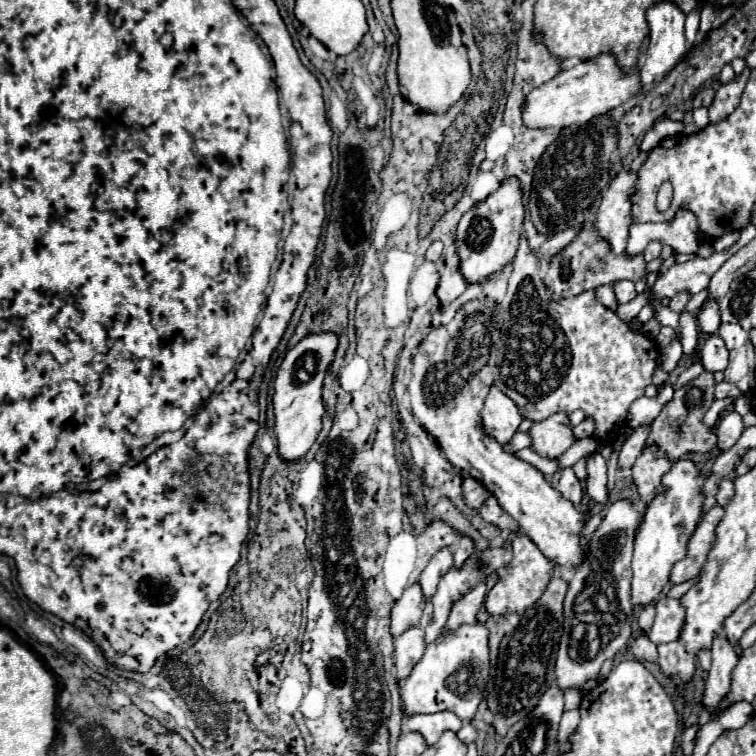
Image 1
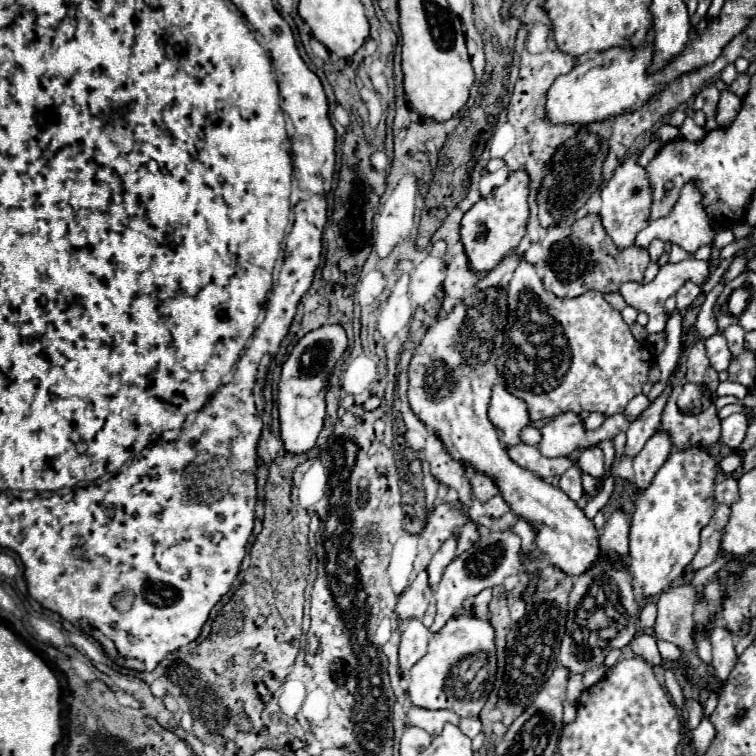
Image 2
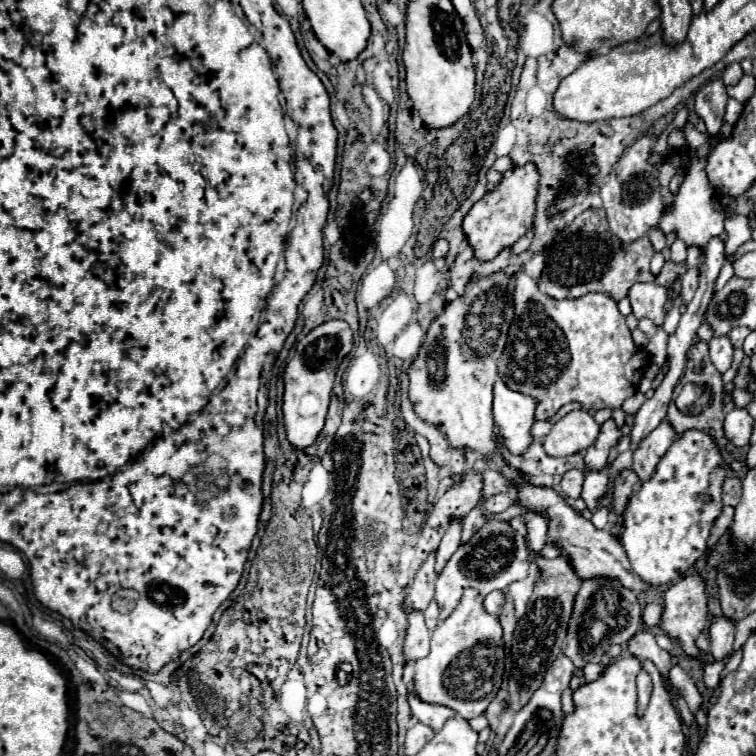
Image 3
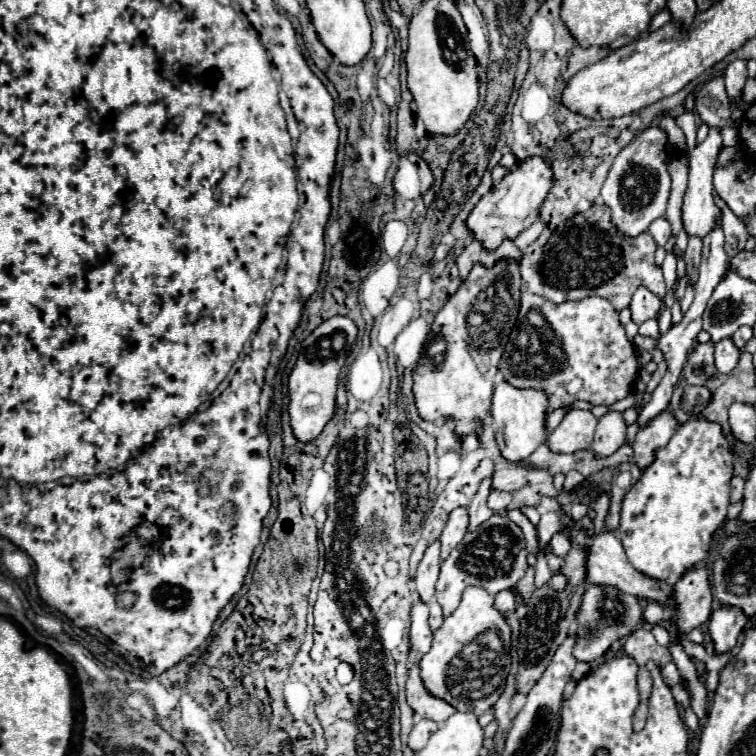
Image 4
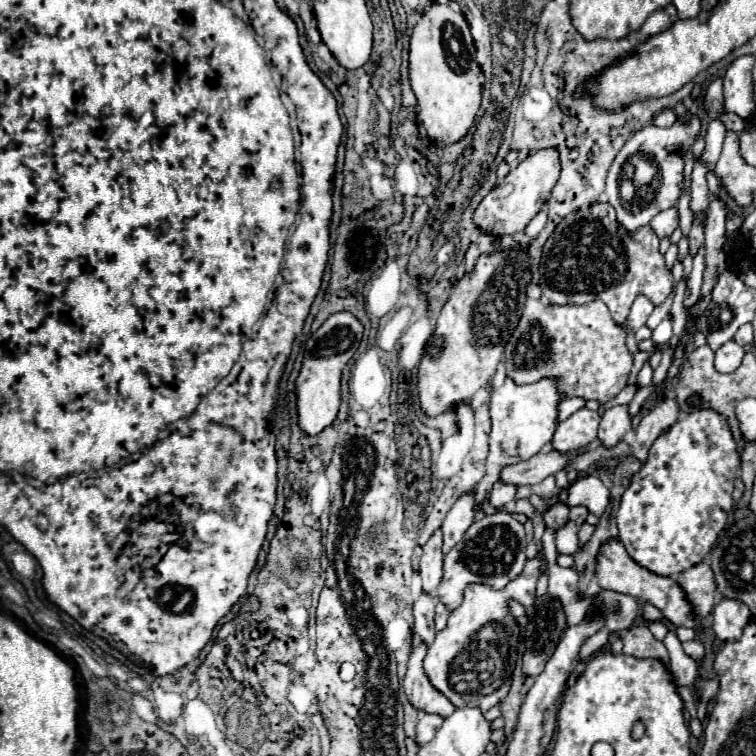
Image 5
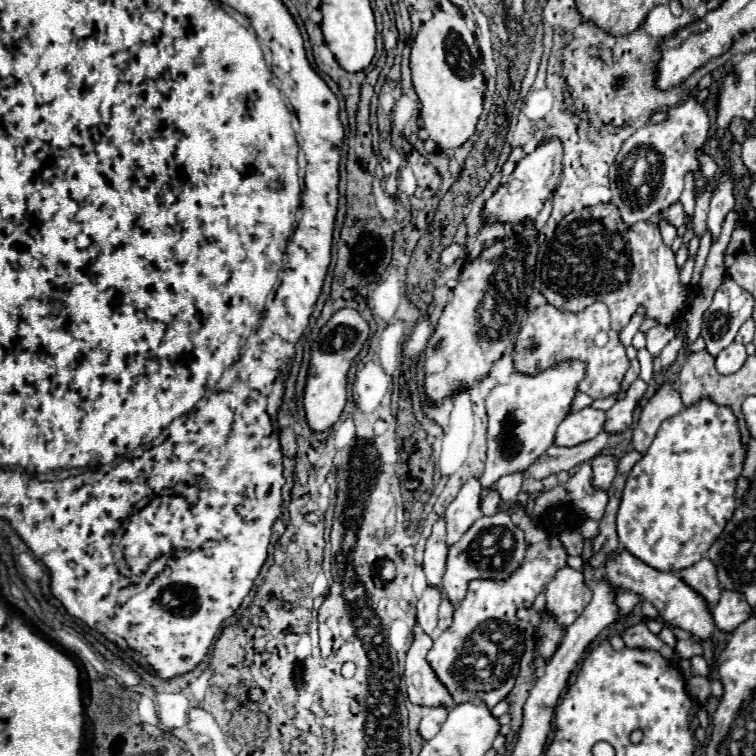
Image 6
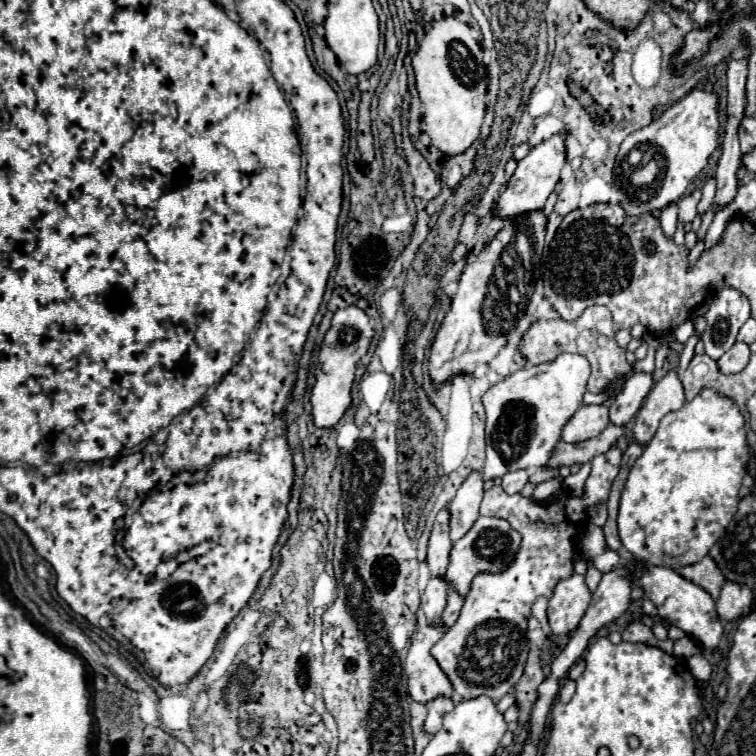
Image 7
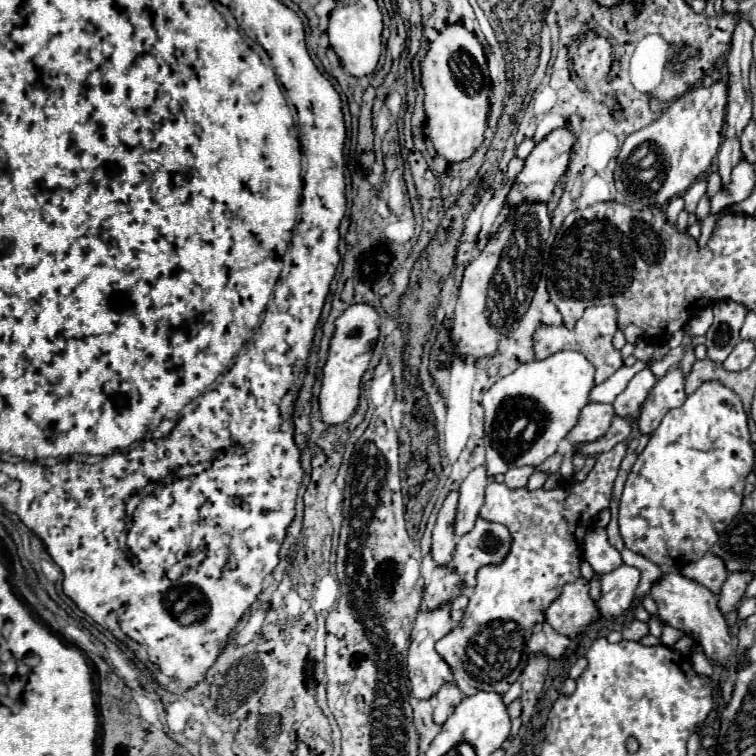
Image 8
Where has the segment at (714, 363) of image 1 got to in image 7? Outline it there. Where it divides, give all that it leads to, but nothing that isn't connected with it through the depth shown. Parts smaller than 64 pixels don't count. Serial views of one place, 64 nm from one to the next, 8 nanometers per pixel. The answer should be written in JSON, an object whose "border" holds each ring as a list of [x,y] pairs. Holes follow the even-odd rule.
{"border":[[[736,342],[722,358],[718,360],[718,368],[722,374],[736,374],[740,372],[750,360],[750,348],[744,342]]]}

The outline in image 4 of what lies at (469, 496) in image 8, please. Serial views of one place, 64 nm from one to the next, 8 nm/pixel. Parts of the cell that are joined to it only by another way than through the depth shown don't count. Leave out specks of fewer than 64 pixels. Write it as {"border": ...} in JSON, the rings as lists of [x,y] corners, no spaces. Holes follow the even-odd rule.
{"border":[[[456,508],[450,516],[448,516],[448,524],[440,536],[440,544],[442,544],[442,552],[440,558],[446,560],[448,554],[460,544],[460,540],[466,534],[466,526],[468,526],[468,512],[466,508]]]}

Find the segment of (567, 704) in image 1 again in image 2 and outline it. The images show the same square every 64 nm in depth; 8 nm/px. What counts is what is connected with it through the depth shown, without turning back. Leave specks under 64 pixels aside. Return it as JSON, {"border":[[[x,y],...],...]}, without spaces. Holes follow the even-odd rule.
{"border":[[[571,675],[567,683],[566,700],[572,705],[577,705],[578,698],[584,689],[583,676]]]}

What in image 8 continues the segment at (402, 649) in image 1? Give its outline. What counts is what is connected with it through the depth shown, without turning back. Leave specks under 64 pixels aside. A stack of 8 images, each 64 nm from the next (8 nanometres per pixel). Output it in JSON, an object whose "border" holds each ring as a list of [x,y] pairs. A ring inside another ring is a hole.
{"border":[[[450,566],[434,568],[430,584],[424,588],[422,606],[426,610],[436,610],[436,608],[444,606],[456,592],[458,584],[460,584],[460,576],[456,576],[456,572],[452,572]]]}

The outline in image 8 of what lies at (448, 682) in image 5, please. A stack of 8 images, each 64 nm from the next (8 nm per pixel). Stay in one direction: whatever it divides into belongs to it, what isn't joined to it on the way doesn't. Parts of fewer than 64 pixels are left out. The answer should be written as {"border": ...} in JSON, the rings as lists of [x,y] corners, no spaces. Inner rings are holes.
{"border":[[[622,442],[616,444],[610,452],[604,452],[596,458],[594,468],[588,472],[584,482],[576,482],[576,484],[566,482],[562,486],[562,490],[560,490],[560,486],[556,486],[554,490],[540,488],[540,490],[530,492],[526,488],[518,488],[518,490],[504,488],[504,482],[490,482],[488,484],[486,502],[480,508],[480,516],[484,520],[492,520],[492,522],[500,522],[500,524],[508,526],[508,530],[512,532],[512,538],[514,538],[512,552],[506,556],[504,564],[480,568],[480,572],[476,576],[474,594],[464,610],[462,620],[458,622],[456,628],[452,628],[450,634],[446,634],[442,640],[436,642],[436,652],[450,666],[450,670],[454,674],[454,682],[464,696],[472,696],[482,690],[506,694],[508,688],[518,680],[518,676],[526,668],[526,662],[528,662],[528,646],[526,644],[532,634],[532,626],[534,626],[534,622],[544,620],[544,612],[546,612],[548,604],[552,600],[556,600],[556,596],[560,596],[560,588],[566,582],[572,582],[572,580],[576,580],[576,576],[580,576],[578,566],[582,560],[574,560],[574,546],[578,546],[582,550],[584,536],[592,530],[596,514],[610,506],[612,484],[618,476],[618,466],[624,458],[624,452],[626,452],[626,444],[622,444]]]}

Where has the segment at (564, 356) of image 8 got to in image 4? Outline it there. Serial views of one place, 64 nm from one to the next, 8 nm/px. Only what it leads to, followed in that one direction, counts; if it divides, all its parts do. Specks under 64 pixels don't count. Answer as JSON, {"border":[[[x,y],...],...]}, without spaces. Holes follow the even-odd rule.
{"border":[[[500,382],[494,388],[494,398],[492,398],[492,420],[498,426],[496,432],[496,440],[498,446],[504,454],[504,458],[508,460],[524,460],[528,458],[540,444],[546,442],[548,430],[544,428],[544,420],[546,420],[546,406],[548,406],[548,398],[544,396],[544,392],[536,392],[536,390],[520,390],[520,388],[512,388],[508,382]],[[486,478],[482,484],[480,484],[480,490],[476,494],[476,498],[472,500],[470,508],[468,508],[468,532],[476,530],[482,522],[486,522],[494,512],[486,506],[486,498],[490,494],[490,478]]]}

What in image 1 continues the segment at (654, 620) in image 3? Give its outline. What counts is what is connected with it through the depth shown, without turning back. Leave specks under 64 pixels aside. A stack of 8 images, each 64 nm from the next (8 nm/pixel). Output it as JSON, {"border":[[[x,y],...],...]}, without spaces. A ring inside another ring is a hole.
{"border":[[[648,604],[642,608],[642,612],[638,614],[638,626],[642,632],[648,632],[652,628],[652,622],[654,622],[654,606]]]}

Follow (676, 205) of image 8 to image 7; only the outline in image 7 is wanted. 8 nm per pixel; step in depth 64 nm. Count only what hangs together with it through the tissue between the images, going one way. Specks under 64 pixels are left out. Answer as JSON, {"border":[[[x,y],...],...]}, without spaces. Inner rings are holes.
{"border":[[[670,204],[660,212],[660,224],[666,232],[666,238],[670,238],[676,232],[676,204]]]}

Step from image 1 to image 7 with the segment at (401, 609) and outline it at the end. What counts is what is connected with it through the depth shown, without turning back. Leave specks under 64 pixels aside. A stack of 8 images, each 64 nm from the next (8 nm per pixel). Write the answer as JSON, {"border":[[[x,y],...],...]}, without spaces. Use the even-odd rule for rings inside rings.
{"border":[[[444,508],[434,522],[430,542],[428,542],[428,554],[426,564],[430,568],[432,578],[440,578],[446,572],[448,566],[448,552],[452,550],[452,542],[448,538],[448,510]]]}

